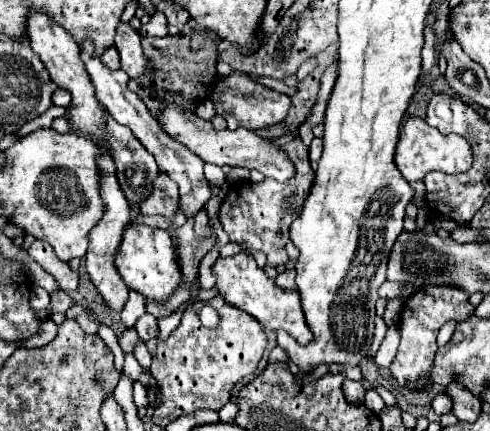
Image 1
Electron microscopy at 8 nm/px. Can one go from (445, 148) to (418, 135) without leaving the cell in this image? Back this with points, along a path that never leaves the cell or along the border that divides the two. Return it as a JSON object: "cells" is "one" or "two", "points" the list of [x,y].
{"cells":"one","points":[[431,139]]}

